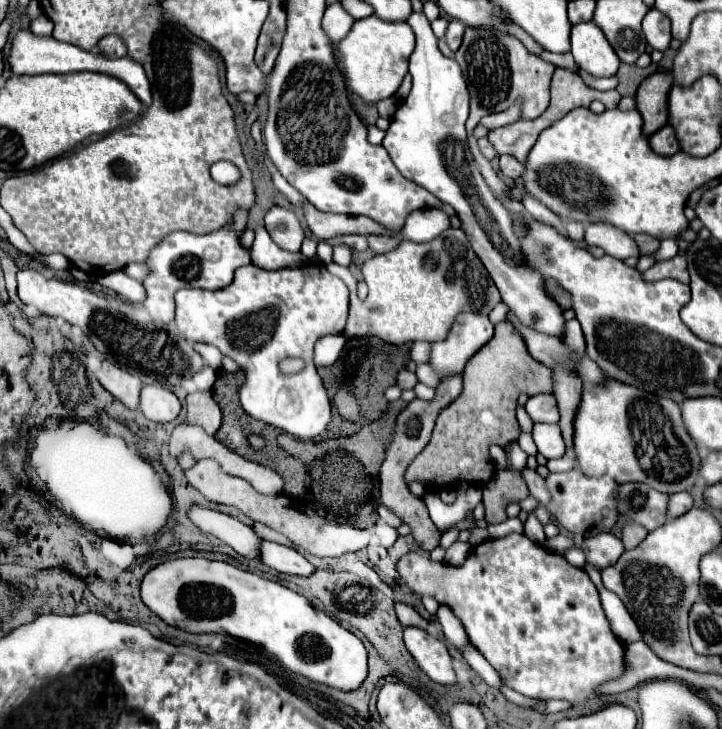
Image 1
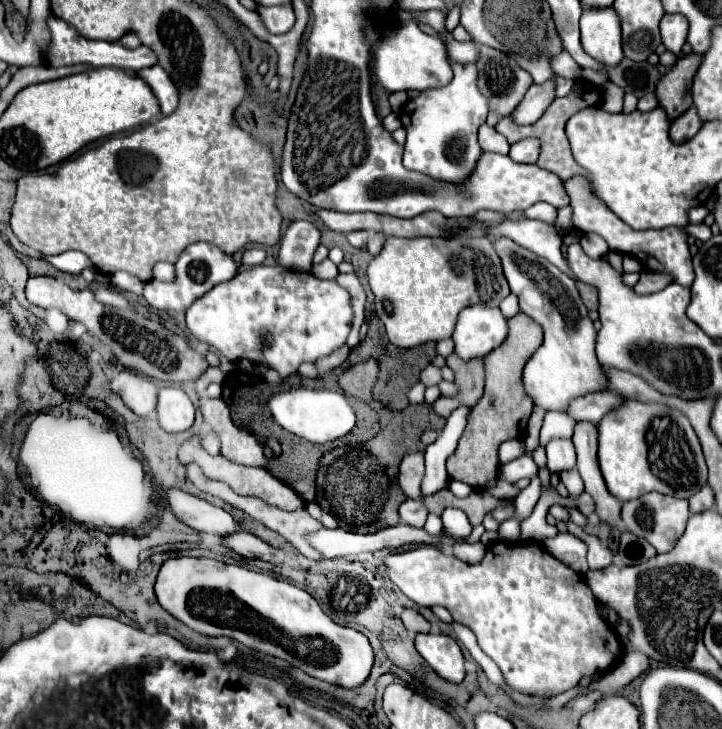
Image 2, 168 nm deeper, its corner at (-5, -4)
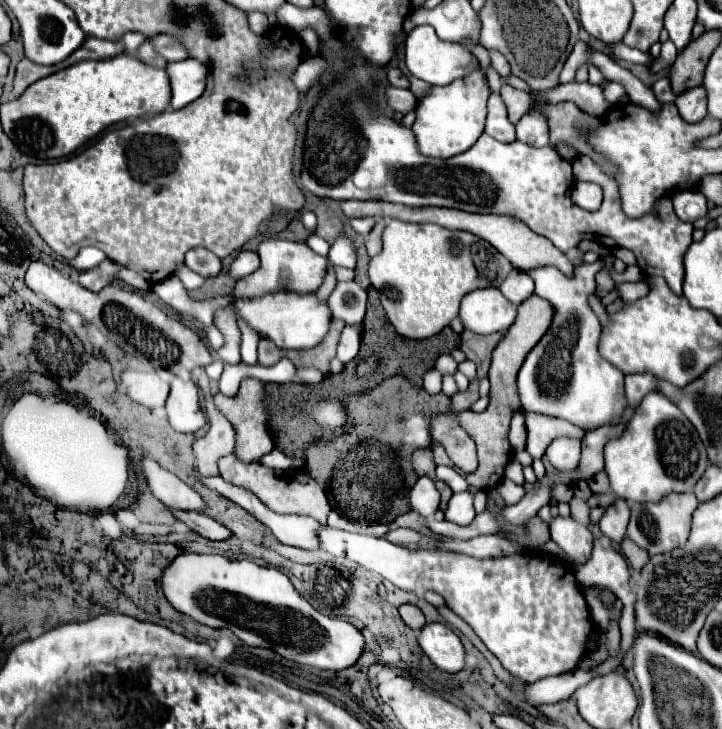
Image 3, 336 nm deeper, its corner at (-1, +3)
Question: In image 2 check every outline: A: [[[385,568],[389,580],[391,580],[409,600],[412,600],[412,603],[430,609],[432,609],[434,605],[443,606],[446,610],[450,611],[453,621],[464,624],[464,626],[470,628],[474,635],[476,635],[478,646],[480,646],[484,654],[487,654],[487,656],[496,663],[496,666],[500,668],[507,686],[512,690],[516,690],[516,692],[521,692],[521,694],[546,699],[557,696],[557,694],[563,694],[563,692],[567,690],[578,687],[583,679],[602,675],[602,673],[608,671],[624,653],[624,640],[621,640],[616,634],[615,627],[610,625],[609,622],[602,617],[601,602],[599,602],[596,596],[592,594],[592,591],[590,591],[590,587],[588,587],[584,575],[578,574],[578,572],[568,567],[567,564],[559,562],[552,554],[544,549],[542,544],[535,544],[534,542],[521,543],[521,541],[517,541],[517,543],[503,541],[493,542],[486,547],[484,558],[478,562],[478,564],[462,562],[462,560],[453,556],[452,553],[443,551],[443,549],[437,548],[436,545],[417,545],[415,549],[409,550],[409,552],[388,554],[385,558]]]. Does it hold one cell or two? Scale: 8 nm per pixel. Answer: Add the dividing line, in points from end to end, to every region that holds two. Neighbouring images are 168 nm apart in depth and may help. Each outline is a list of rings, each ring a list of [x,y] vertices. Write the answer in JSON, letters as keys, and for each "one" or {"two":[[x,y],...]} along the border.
{"A":"one"}

